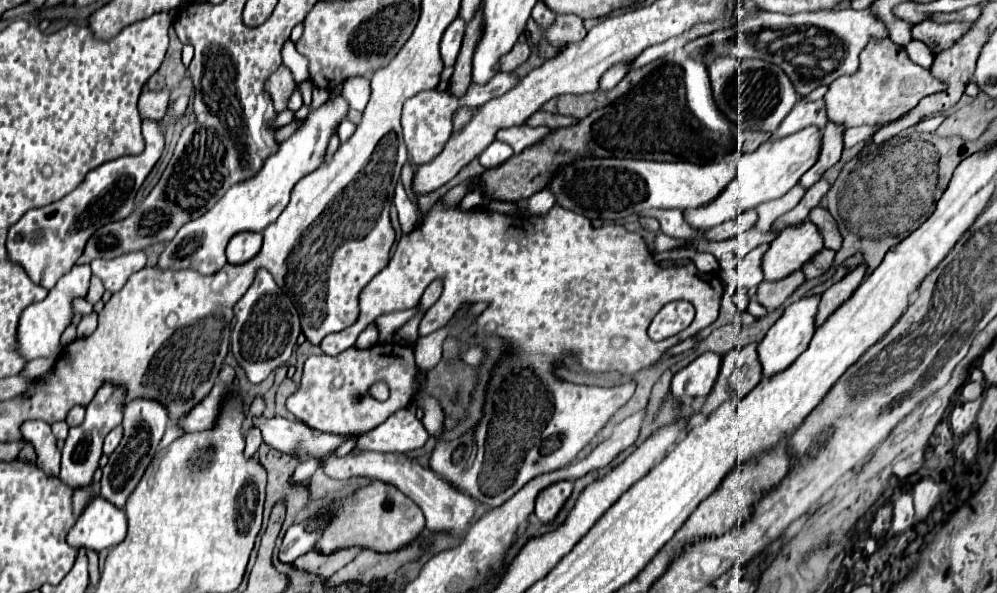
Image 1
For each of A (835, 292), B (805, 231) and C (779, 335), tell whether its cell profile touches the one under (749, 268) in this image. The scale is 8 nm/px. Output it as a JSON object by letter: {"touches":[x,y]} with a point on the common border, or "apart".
{"A":"apart","B":{"touches":[761,260]},"C":"apart"}

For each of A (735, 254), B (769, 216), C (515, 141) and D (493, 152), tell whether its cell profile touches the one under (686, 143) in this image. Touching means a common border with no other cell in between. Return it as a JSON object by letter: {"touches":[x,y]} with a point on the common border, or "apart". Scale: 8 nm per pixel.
{"A":"apart","B":"apart","C":{"touches":[535,144]},"D":{"touches":[499,165]}}

